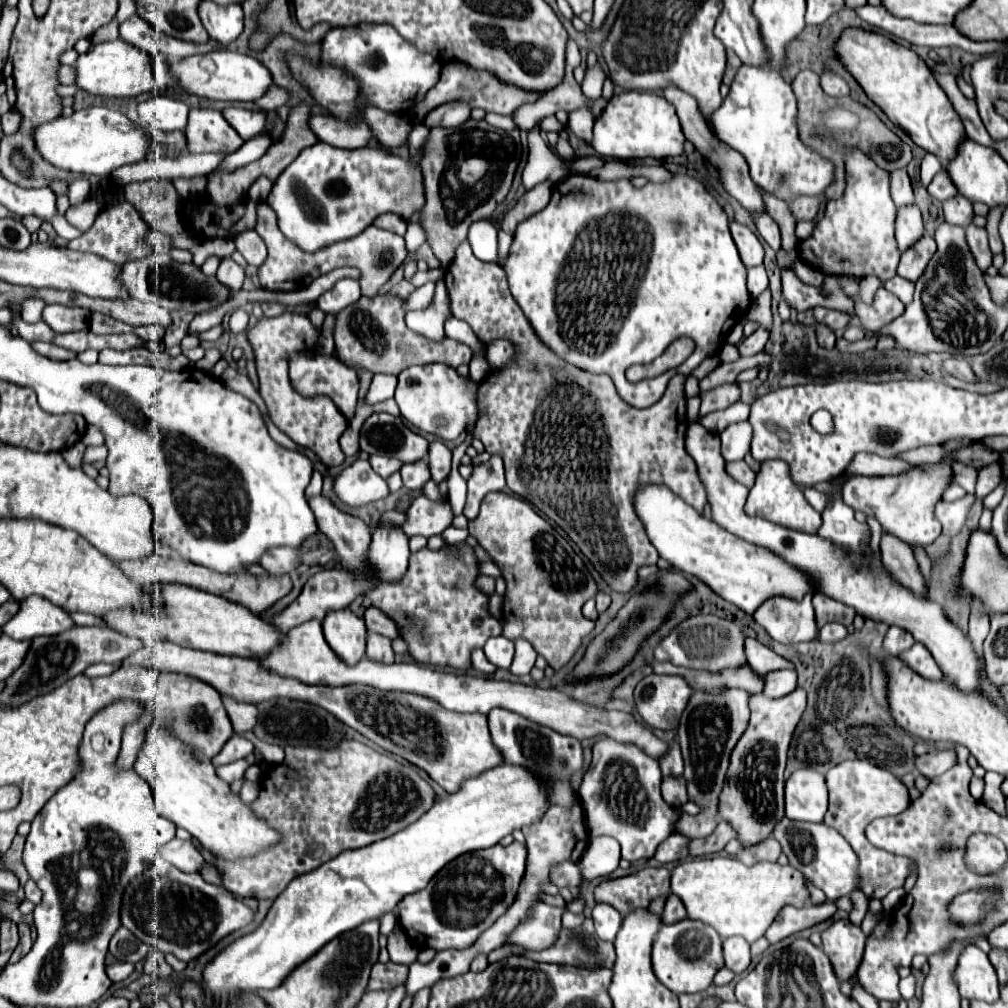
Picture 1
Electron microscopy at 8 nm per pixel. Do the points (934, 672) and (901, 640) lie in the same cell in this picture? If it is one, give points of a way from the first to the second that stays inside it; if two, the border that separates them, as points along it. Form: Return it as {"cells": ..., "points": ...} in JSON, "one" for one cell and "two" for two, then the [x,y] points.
{"cells":"two","points":[[900,657],[902,654],[905,654],[905,651],[908,651],[911,647],[913,647],[913,645],[916,642]]}

